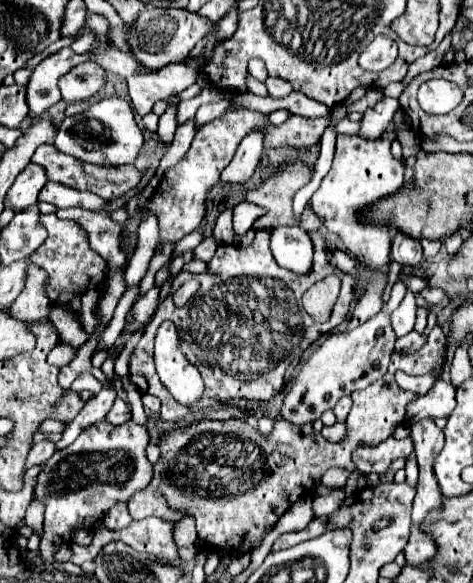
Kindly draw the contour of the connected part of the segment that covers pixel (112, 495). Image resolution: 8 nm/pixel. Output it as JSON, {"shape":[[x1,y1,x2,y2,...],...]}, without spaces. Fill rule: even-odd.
{"shape":[[131,420,121,426,97,422,85,428,71,446,55,452,45,462,35,486,35,498,47,504,39,546,43,564,51,564,55,560,55,552,71,540,75,530,93,528,115,504,127,502,135,492,147,488,153,472,153,466,145,456,147,444,147,428,137,426]]}

